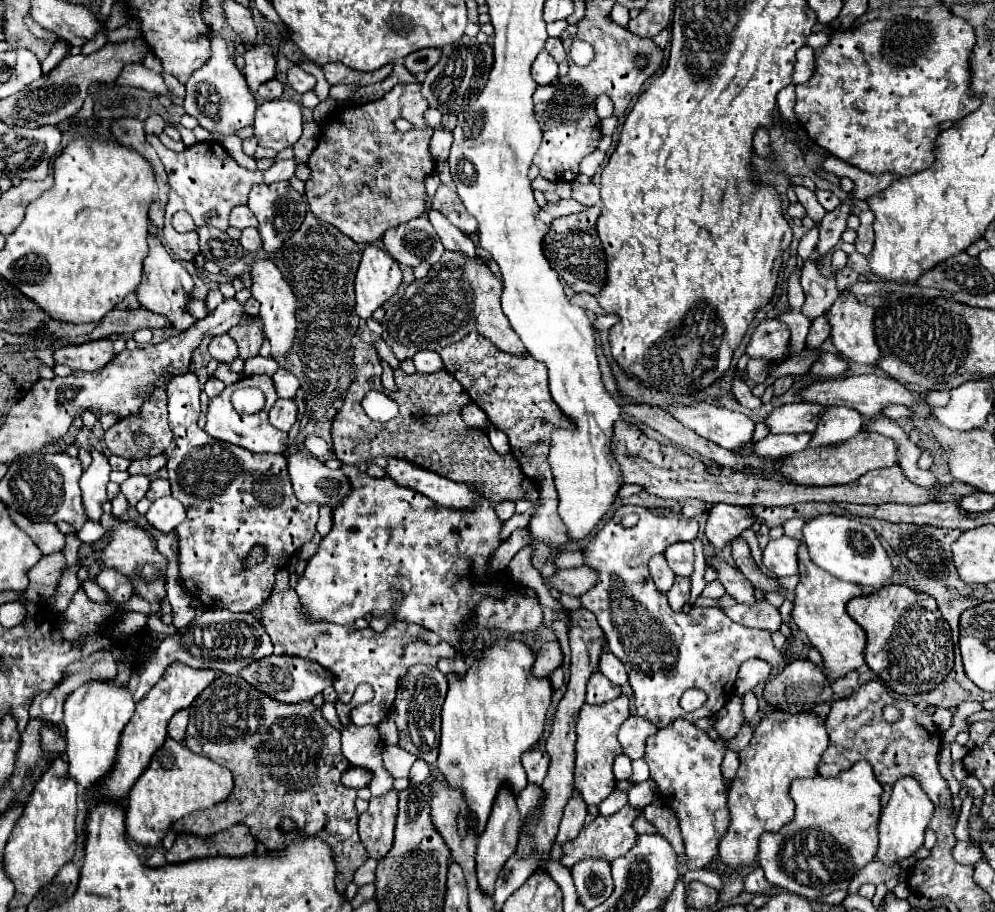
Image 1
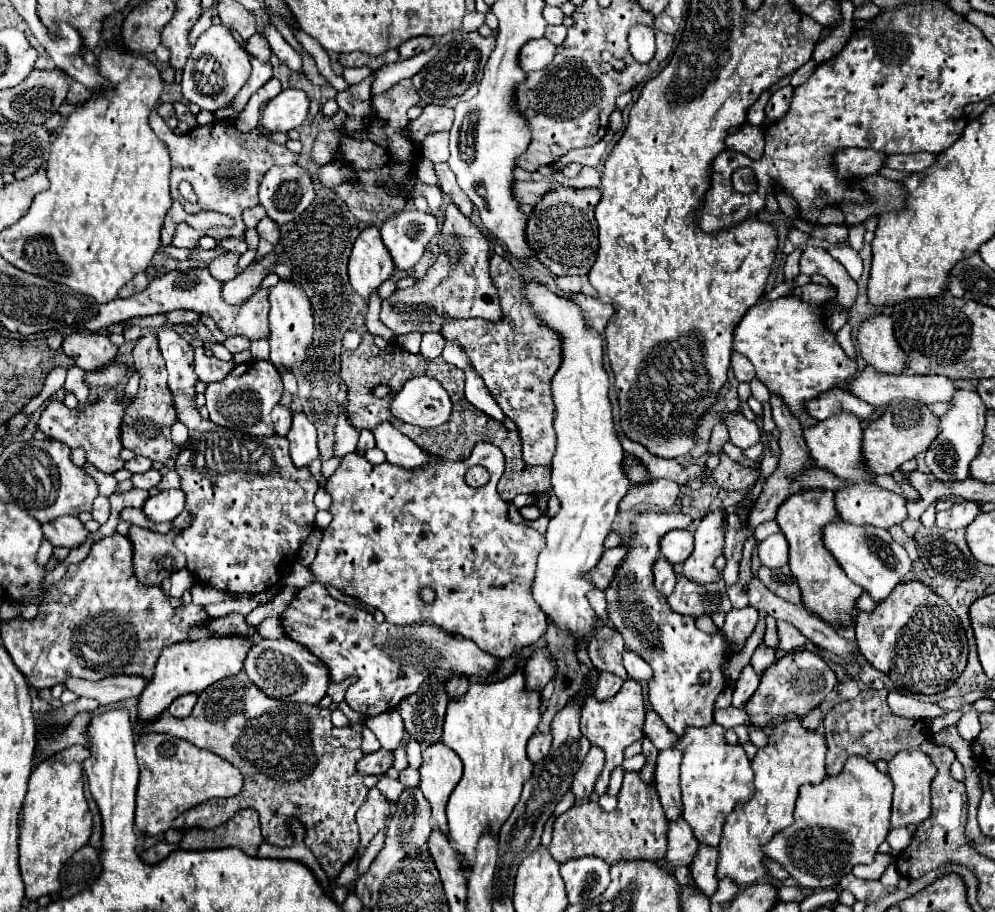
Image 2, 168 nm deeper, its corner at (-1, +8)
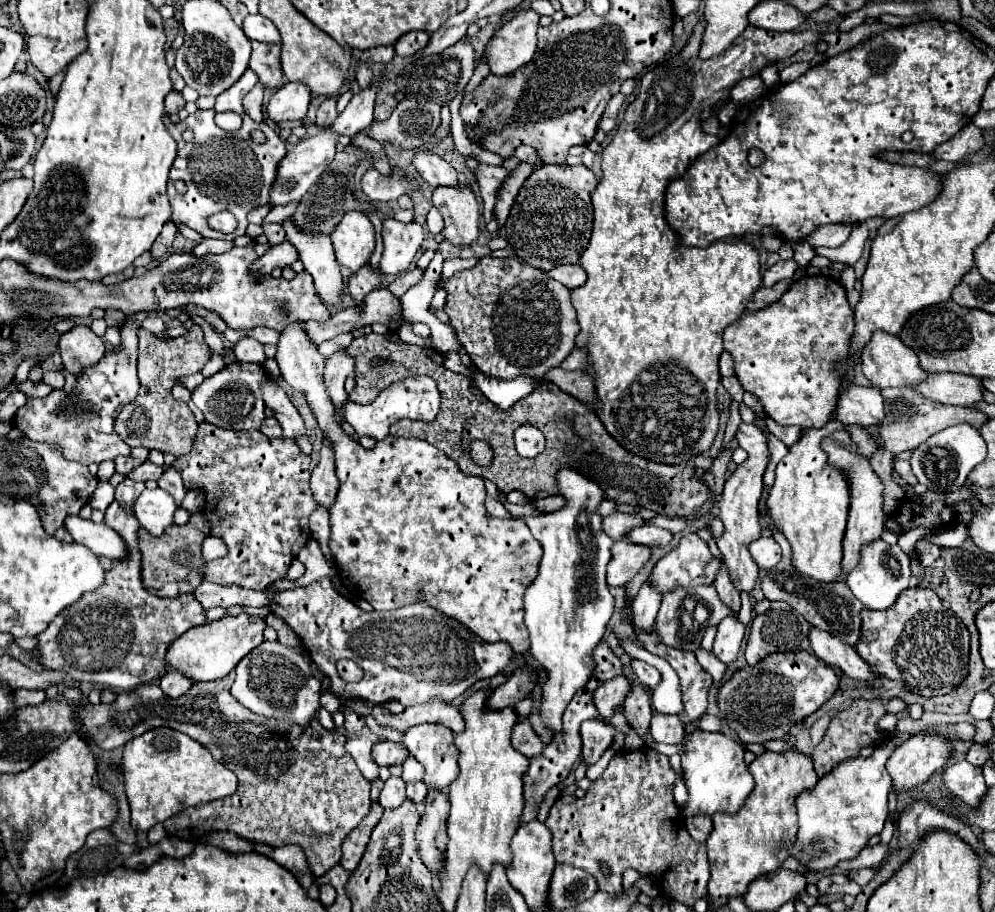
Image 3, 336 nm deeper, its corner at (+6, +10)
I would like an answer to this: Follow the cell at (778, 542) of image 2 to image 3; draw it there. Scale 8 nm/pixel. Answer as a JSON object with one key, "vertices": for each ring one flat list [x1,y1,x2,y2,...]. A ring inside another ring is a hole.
{"vertices":[[765,536,757,538,755,542,749,544,749,552,751,552,755,564,763,570,773,568,781,560,781,548,773,538,765,538]]}

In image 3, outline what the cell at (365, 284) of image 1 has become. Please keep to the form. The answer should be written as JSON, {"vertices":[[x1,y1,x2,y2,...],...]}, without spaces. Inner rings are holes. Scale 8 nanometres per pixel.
{"vertices":[[347,212,331,234,337,262,353,274,369,264,375,250,375,230,371,220,361,212]]}

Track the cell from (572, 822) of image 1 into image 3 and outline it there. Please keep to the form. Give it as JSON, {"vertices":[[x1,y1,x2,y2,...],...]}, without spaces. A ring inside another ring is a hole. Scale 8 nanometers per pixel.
{"vertices":[[585,720,581,726,581,738,583,738,581,760,587,766,595,764,601,758,601,754,611,746,613,734,615,734,613,726,599,720]]}

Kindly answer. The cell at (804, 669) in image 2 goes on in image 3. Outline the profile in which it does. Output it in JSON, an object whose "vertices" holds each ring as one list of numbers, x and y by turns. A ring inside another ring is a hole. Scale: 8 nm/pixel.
{"vertices":[[787,652,771,654,759,664,745,666,735,672,733,678,721,686,717,706,725,722,737,732,739,742,765,742,781,740,789,734,791,726,813,714,823,702,827,702,839,688,839,674,813,654]]}

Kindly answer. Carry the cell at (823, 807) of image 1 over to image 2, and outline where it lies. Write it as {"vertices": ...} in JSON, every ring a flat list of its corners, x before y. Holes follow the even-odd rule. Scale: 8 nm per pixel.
{"vertices":[[850,756,840,774,800,788,794,812,796,822,774,836,764,852,770,860,780,862,802,888,822,890,838,886,838,880,856,864,872,864,878,846,890,832,890,808,890,776,862,756]]}

